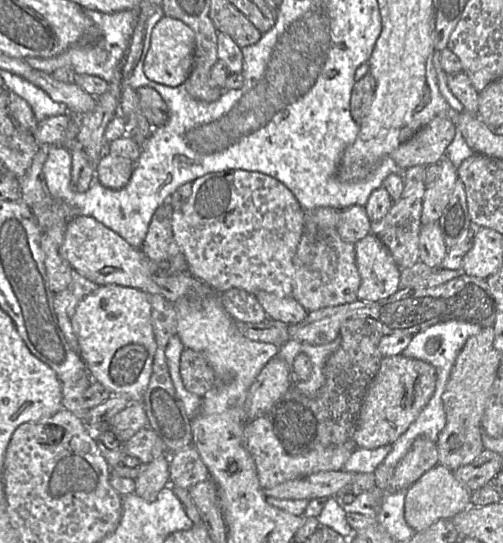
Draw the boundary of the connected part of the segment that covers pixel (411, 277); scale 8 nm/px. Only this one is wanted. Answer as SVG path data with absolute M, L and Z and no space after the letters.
M421 261L409 268L400 270L399 289L407 288L432 288L444 284L464 274L462 269L432 269Z

